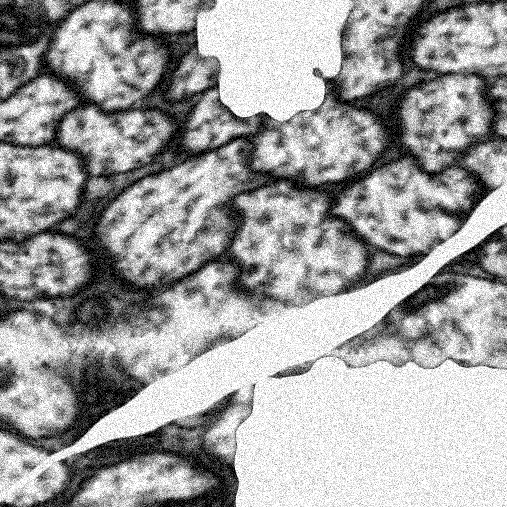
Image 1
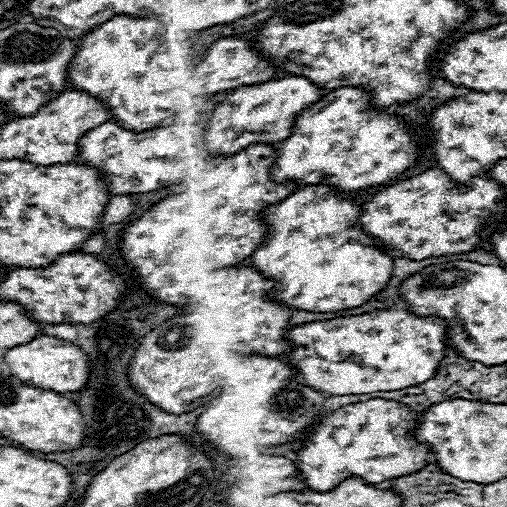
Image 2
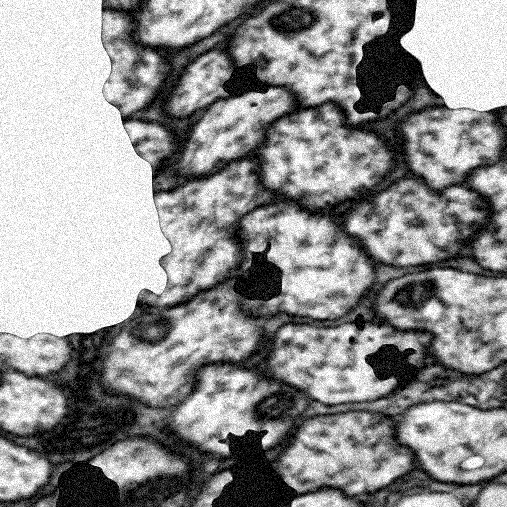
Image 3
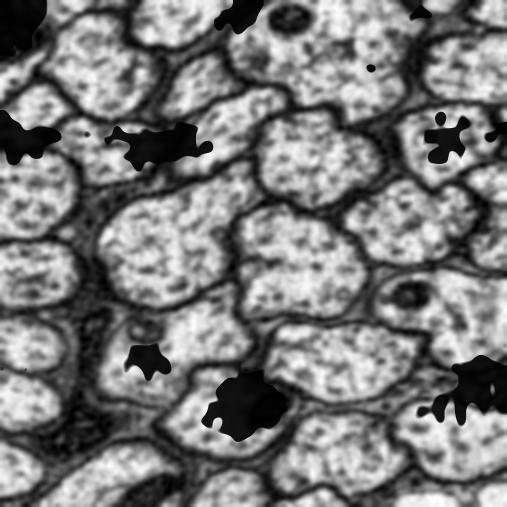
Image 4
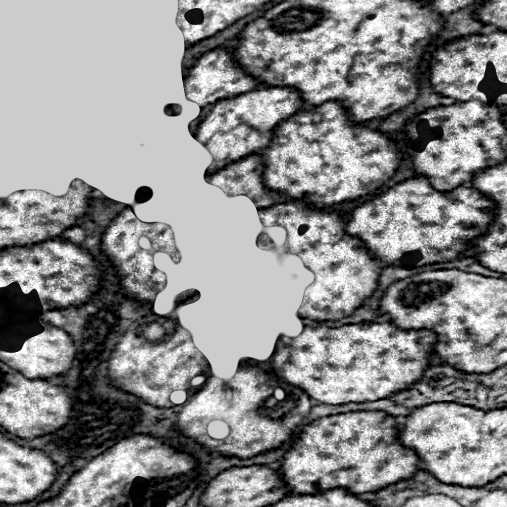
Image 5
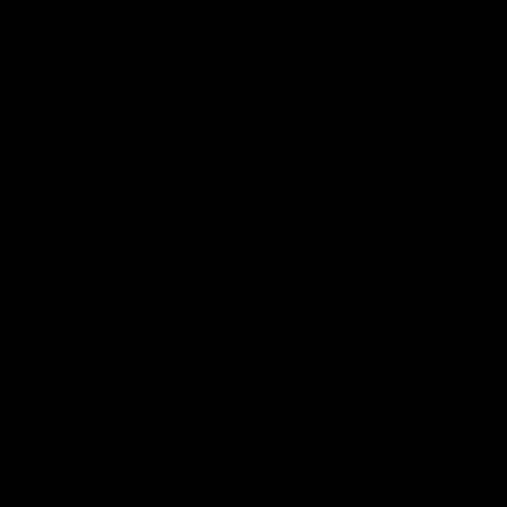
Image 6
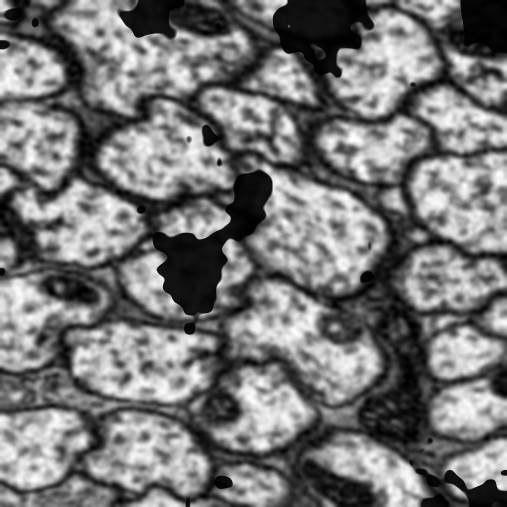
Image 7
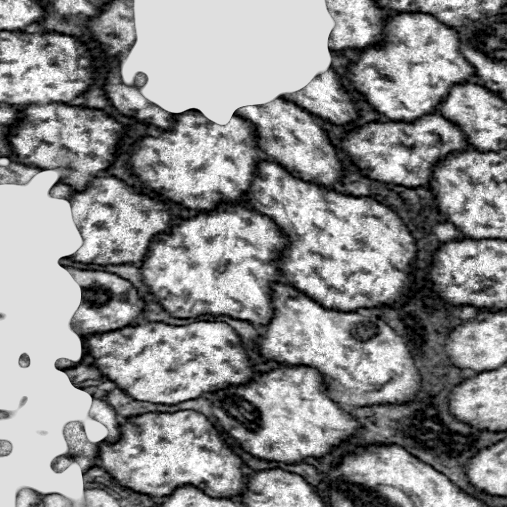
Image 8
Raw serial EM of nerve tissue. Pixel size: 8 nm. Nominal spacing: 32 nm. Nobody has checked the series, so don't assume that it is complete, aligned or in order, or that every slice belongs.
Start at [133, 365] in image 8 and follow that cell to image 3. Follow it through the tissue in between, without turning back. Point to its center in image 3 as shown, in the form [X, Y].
[359, 362]

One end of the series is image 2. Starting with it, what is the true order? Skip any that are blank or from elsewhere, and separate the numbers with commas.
2, 7, 1, 5, 3, 4, 8

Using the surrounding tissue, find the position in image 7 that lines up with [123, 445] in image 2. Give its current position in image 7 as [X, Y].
[384, 436]

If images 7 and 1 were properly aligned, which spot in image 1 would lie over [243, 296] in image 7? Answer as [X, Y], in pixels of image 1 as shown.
[245, 277]

